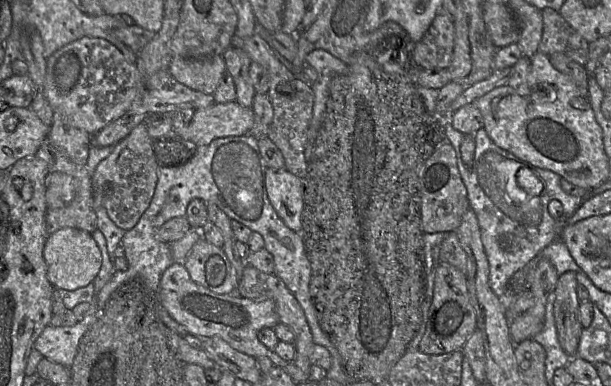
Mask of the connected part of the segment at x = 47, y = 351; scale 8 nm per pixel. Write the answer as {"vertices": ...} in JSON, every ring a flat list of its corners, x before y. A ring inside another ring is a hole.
{"vertices":[[99,313,85,317,74,326,55,327,49,324,34,342,33,349,39,351,44,358,69,368,81,338,97,320]]}

